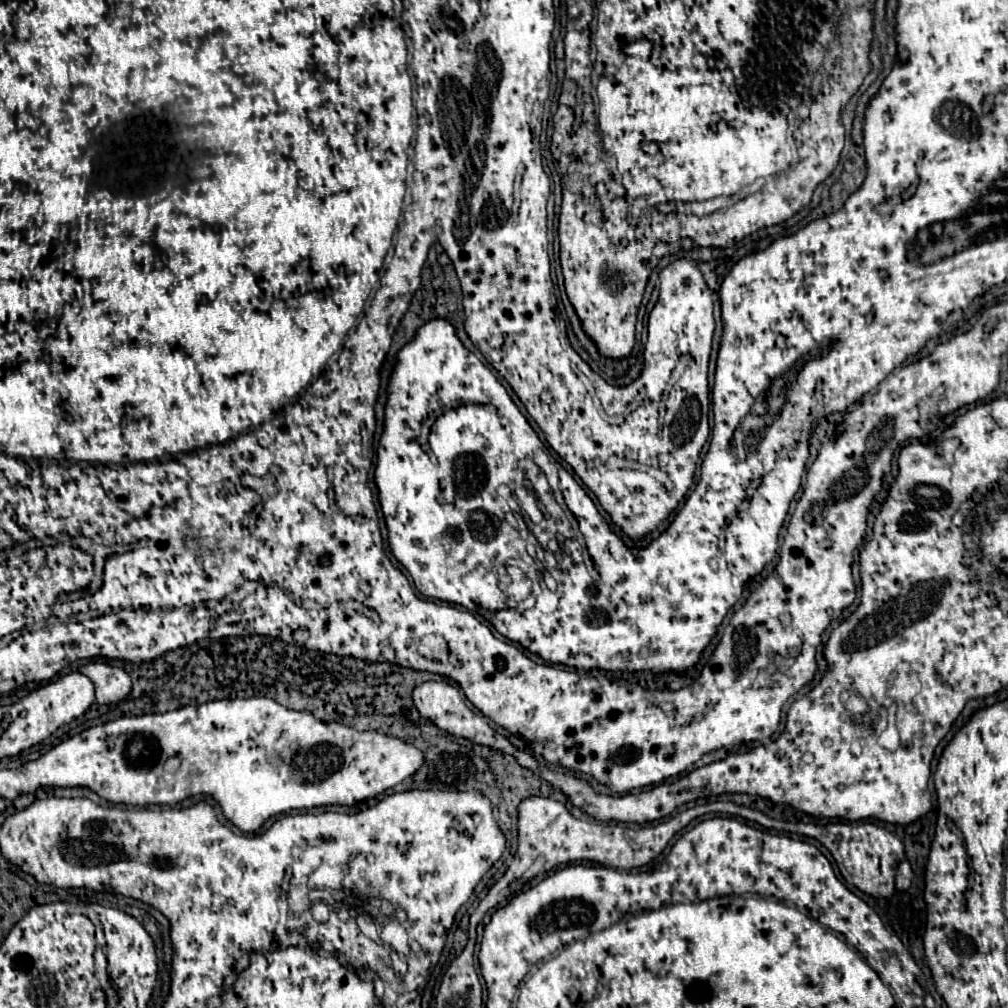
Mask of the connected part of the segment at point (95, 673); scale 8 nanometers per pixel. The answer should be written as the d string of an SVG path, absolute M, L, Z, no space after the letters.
M89 662L79 666L95 686L95 696L99 704L113 704L121 702L131 692L131 678L123 668L117 668L107 662Z

